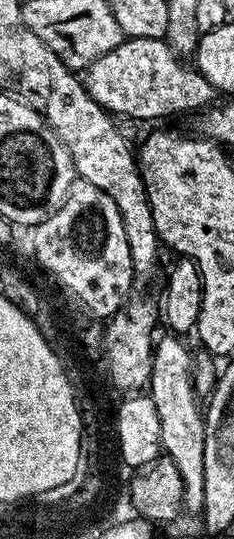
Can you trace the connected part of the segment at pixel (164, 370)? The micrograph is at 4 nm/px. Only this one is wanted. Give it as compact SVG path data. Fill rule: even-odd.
M177 336L169 338L158 337L153 347L153 363L151 364L151 376L147 393L153 399L153 406L157 409L157 433L161 443L162 451L175 464L179 476L183 480L185 489L186 507L190 506L193 512L200 511L205 495L205 481L203 480L203 448L205 447L205 419L202 407L197 407L199 395L193 384L193 370L191 362L189 366L189 350L184 346L182 339Z

